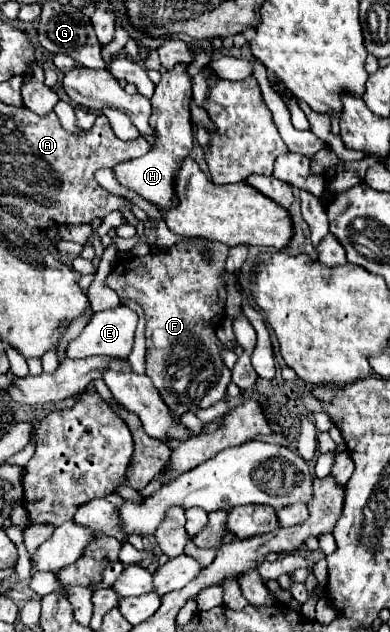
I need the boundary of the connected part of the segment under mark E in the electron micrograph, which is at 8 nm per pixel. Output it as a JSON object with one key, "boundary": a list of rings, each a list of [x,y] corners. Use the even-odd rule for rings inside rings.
{"boundary":[[[119,304],[115,308],[109,308],[109,310],[103,310],[103,312],[95,312],[91,322],[81,332],[81,336],[75,338],[67,346],[65,356],[67,358],[87,358],[87,356],[97,354],[97,356],[111,356],[111,358],[127,360],[129,354],[131,354],[131,348],[133,348],[135,328],[137,328],[137,314],[123,304]]]}

